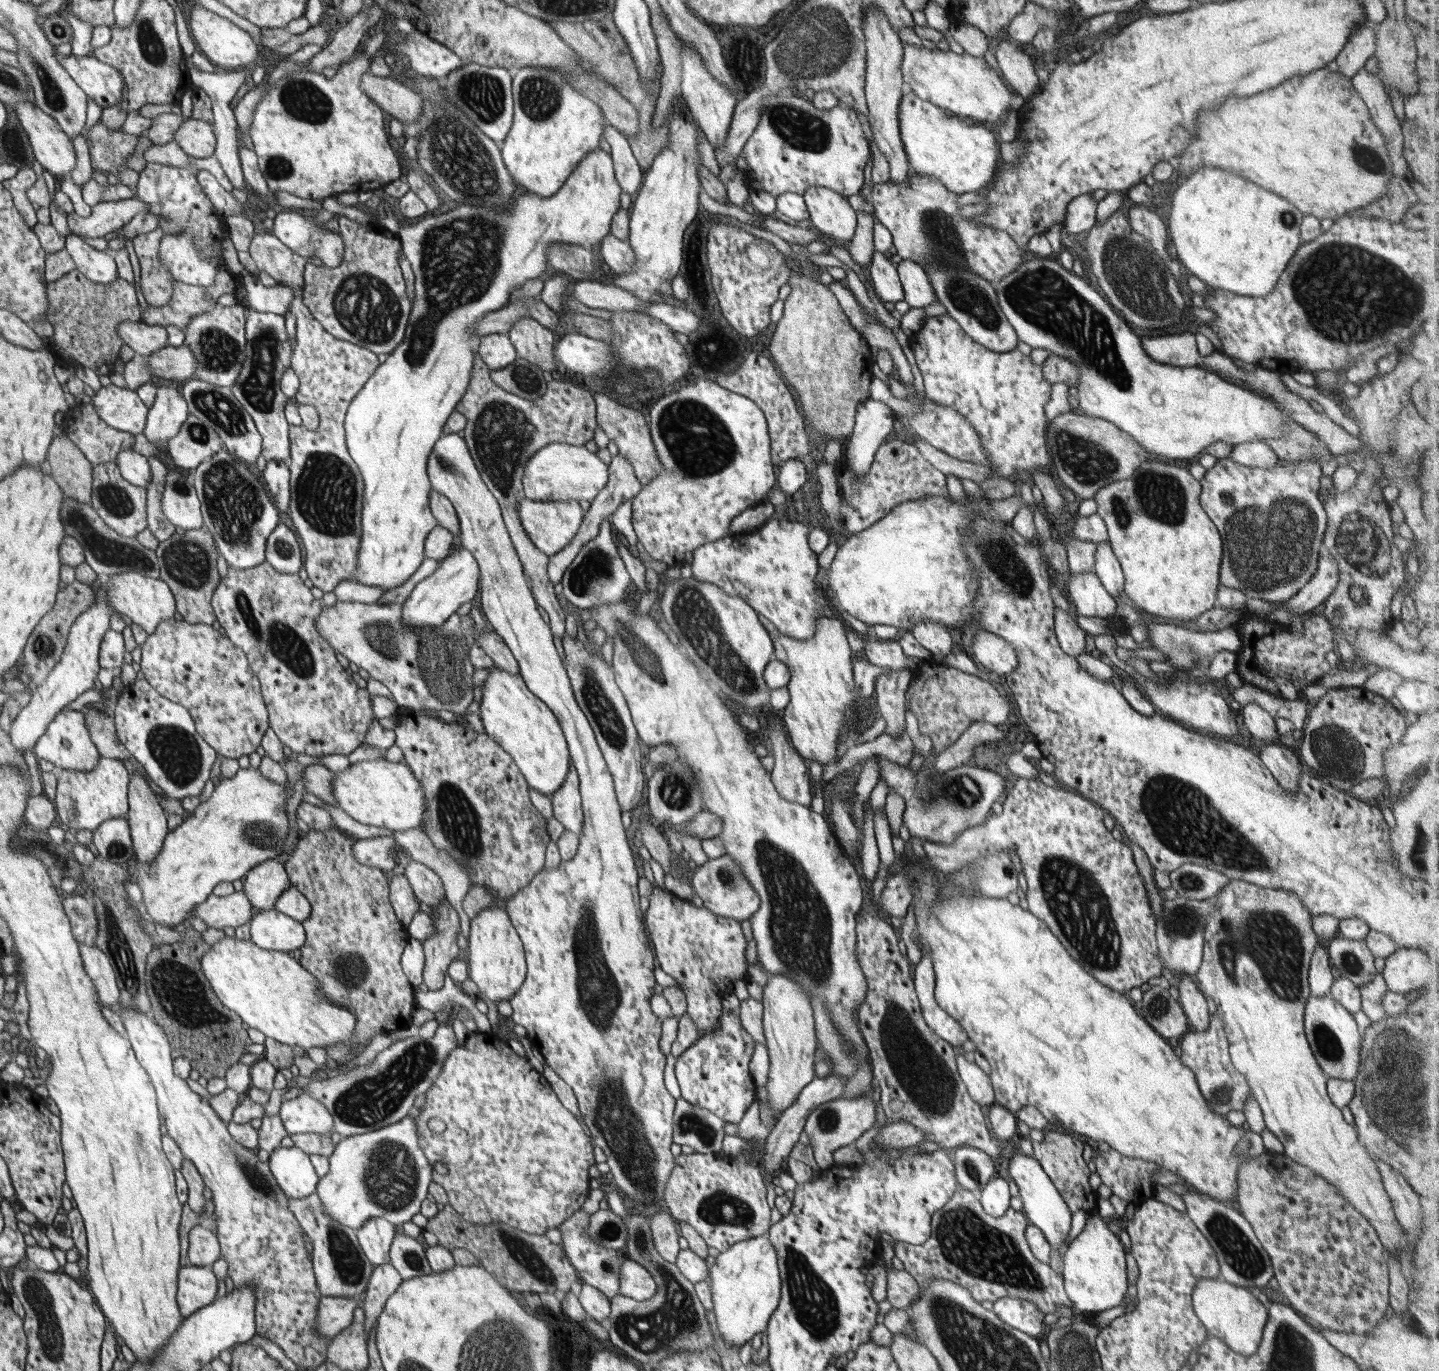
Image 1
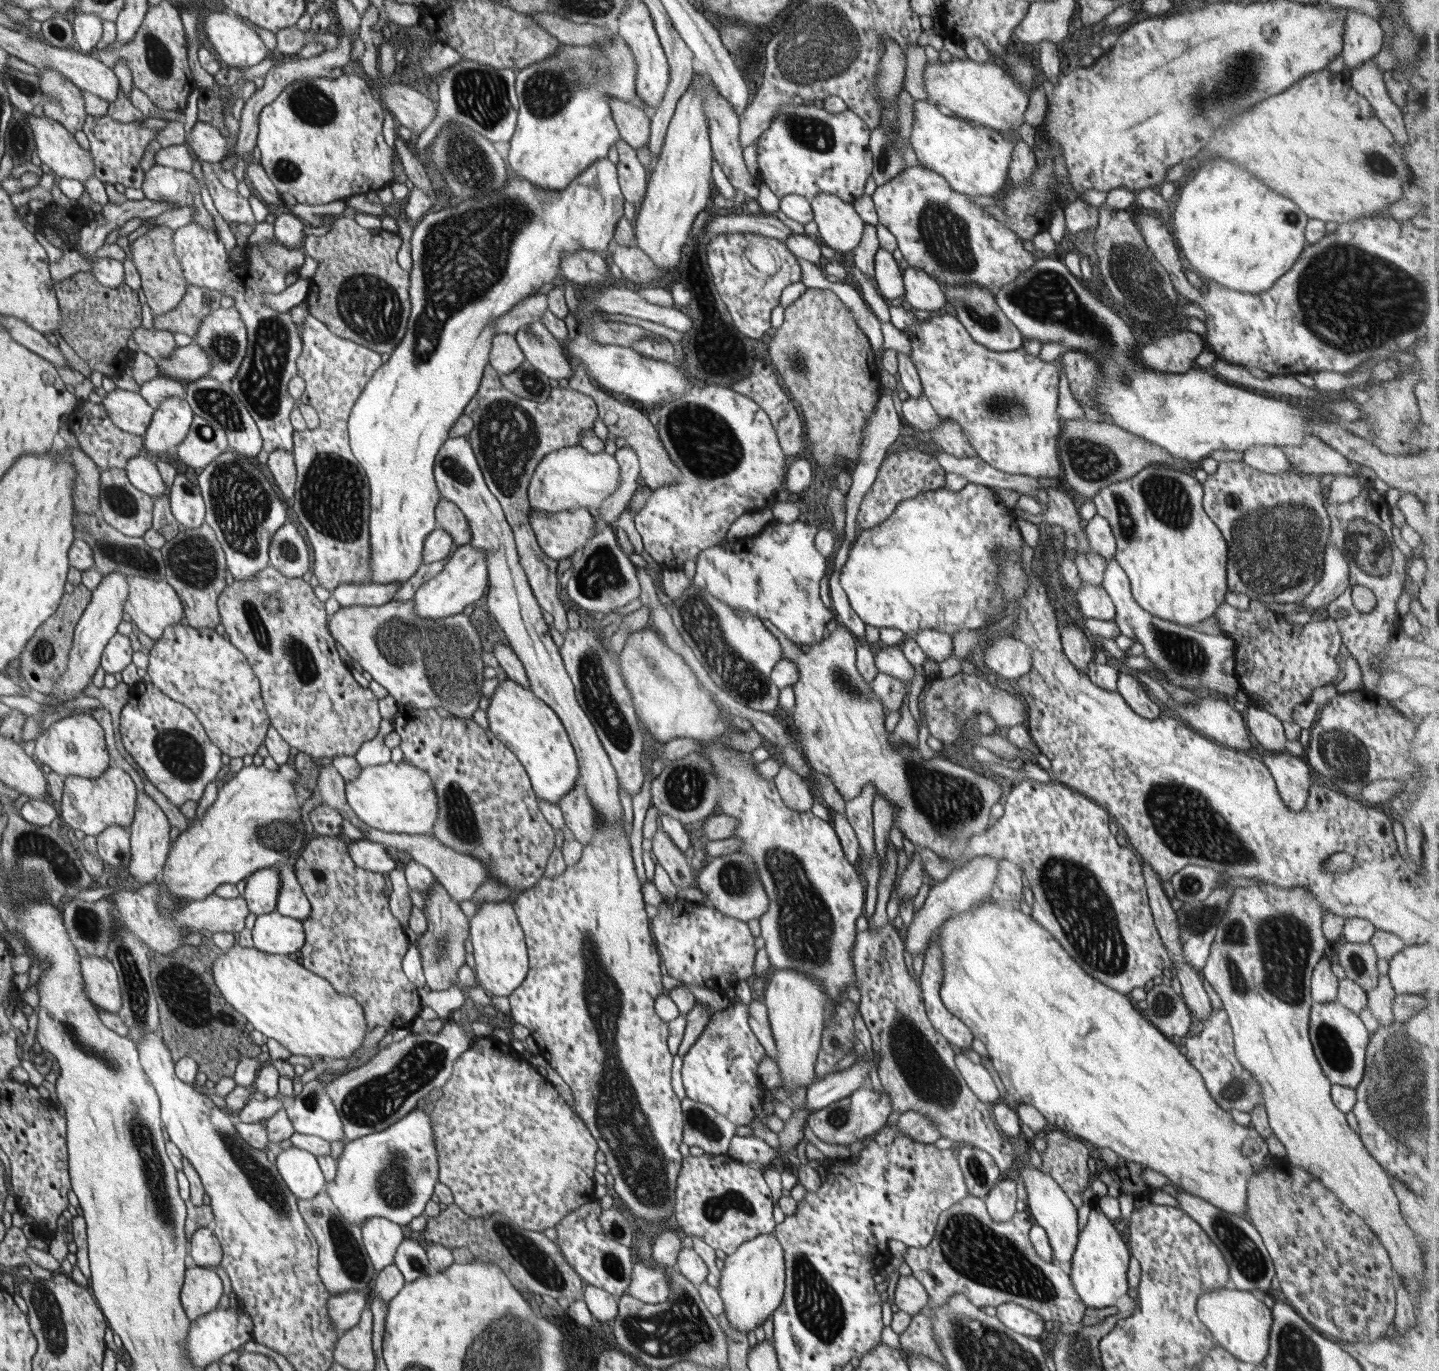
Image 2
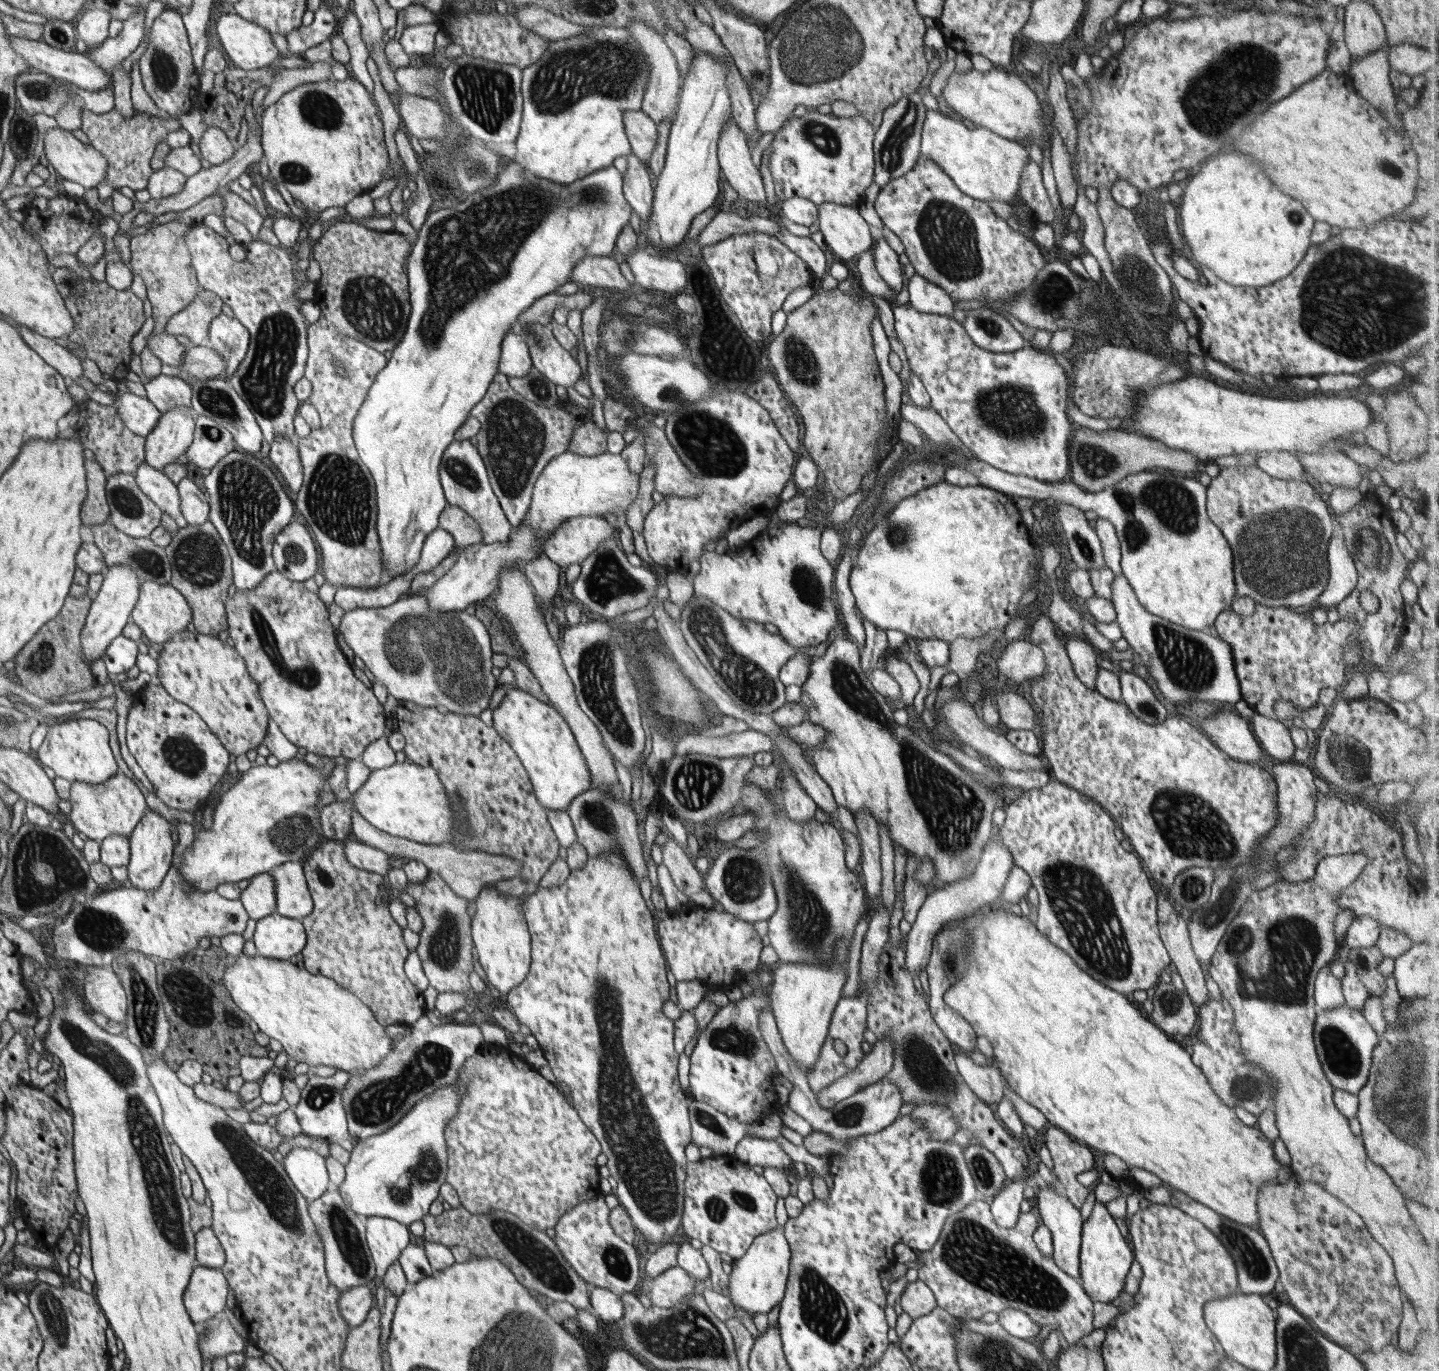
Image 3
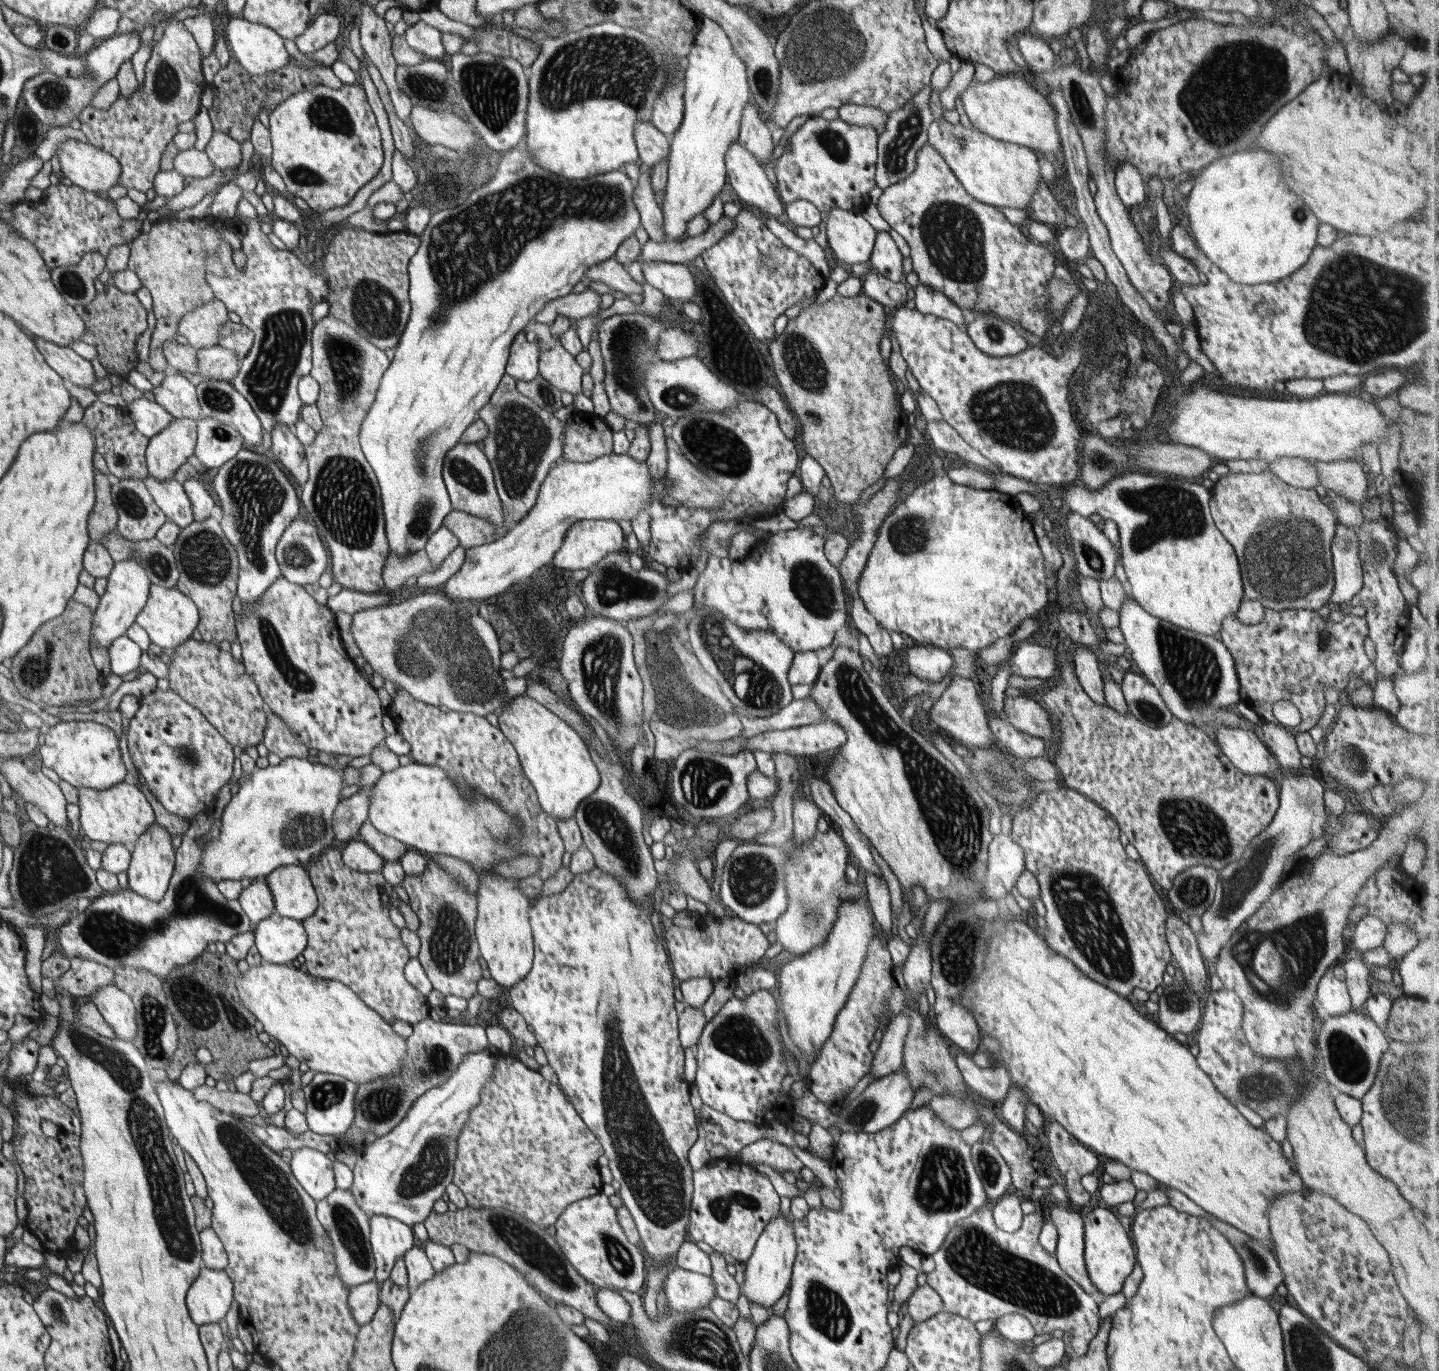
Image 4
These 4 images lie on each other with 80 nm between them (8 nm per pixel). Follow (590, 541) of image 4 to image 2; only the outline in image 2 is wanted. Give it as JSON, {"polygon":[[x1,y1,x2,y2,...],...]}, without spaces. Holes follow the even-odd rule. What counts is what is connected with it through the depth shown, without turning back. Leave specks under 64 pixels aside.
{"polygon":[[531,505,529,517,541,549,557,561,582,551,596,536,594,529,599,524,584,508,568,512,541,512]]}

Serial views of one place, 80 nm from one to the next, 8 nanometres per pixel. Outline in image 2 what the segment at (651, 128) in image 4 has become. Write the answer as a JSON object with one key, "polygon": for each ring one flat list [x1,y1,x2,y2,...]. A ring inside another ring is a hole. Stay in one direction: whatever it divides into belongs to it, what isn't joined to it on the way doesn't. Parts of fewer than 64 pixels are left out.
{"polygon":[[609,96,609,103,616,126,621,134,621,140,626,141,635,151,643,148,643,146,647,146,649,144,649,134,651,131,650,113,638,103,624,102,613,96]]}

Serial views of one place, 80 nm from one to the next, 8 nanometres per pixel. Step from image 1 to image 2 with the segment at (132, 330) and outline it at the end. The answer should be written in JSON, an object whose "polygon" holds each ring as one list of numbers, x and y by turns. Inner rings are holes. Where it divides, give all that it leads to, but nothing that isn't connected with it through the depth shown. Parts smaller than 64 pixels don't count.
{"polygon":[[134,329,135,344,138,344,138,354,152,357,153,359,166,358,177,350,173,334,166,330]]}

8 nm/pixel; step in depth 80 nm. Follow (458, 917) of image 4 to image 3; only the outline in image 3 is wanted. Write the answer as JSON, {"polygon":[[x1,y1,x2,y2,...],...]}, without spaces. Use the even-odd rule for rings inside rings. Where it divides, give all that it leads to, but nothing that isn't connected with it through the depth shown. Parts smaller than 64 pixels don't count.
{"polygon":[[431,872,424,884,410,884,405,889,414,900,415,909,423,920,422,930,419,932,419,945,416,952,421,957,425,975,429,978,429,985,439,993,460,992,471,993,470,973,474,968,472,956,473,936,470,936,470,916,468,916,468,899,457,896,448,884]]}

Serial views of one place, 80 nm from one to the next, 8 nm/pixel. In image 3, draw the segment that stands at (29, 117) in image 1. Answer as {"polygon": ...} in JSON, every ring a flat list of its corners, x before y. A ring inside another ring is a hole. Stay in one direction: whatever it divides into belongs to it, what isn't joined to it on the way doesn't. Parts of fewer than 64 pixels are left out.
{"polygon":[[60,127,49,129,44,137,46,160,63,179,94,188,109,176,109,159,91,144,77,139]]}

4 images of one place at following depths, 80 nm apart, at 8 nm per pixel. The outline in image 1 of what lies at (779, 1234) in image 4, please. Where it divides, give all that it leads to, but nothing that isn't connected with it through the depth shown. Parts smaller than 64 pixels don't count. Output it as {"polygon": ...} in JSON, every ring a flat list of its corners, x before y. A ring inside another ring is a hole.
{"polygon":[[766,1235,738,1242,730,1249,723,1251,716,1258,716,1263,709,1267,708,1286,712,1293,713,1310,710,1312,715,1332,726,1341,726,1346,741,1348,755,1334,767,1330,769,1318,778,1308,781,1297,782,1282,776,1250,772,1248]]}

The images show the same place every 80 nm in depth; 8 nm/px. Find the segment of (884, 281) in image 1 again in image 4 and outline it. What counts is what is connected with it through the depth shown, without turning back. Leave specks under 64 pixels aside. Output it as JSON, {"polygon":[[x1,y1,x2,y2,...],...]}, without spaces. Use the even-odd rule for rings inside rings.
{"polygon":[[879,231,872,255,870,255,872,268,882,277,885,277,896,285,900,285,903,275,903,257,890,233]]}

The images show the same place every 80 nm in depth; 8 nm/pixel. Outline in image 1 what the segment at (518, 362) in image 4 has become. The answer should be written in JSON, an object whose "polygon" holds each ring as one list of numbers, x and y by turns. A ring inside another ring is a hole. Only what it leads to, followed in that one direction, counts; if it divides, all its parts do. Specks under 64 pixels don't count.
{"polygon":[[495,333,481,337,478,352,491,370,500,370,517,360,517,349,508,334]]}

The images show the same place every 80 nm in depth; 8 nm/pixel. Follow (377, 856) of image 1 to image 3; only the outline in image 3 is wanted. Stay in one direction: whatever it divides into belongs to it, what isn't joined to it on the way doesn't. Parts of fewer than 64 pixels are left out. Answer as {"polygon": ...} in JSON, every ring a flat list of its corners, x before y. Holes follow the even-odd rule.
{"polygon":[[353,838,347,839,346,854,348,861,360,871,373,871,375,874,387,874,394,866,392,858,385,852]]}

